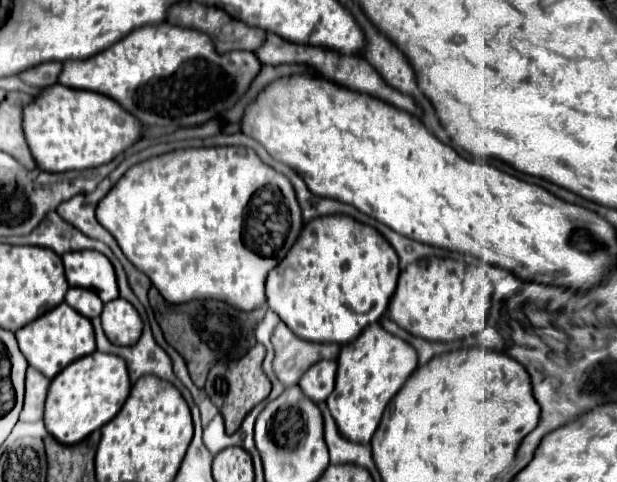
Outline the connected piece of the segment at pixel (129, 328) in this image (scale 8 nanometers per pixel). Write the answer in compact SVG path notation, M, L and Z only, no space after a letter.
M118 298L118 300L104 304L102 328L108 336L108 340L112 340L112 344L132 346L140 338L142 320L140 320L136 308L128 300Z

